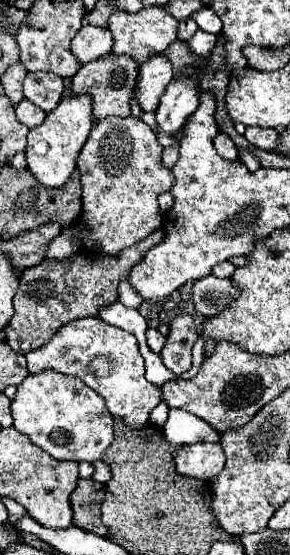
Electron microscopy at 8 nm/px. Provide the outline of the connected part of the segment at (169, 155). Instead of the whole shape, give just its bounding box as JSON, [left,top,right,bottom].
[162,140,180,168]

